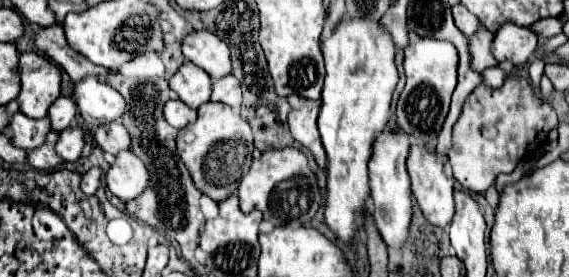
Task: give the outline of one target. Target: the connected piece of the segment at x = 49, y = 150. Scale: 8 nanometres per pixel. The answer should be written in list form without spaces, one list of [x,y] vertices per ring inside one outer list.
[[[51,131],[51,135],[47,135],[47,143],[37,147],[35,151],[29,151],[27,163],[31,163],[35,169],[55,169],[55,167],[63,165],[65,161],[55,153],[57,139],[59,139],[59,133]]]

